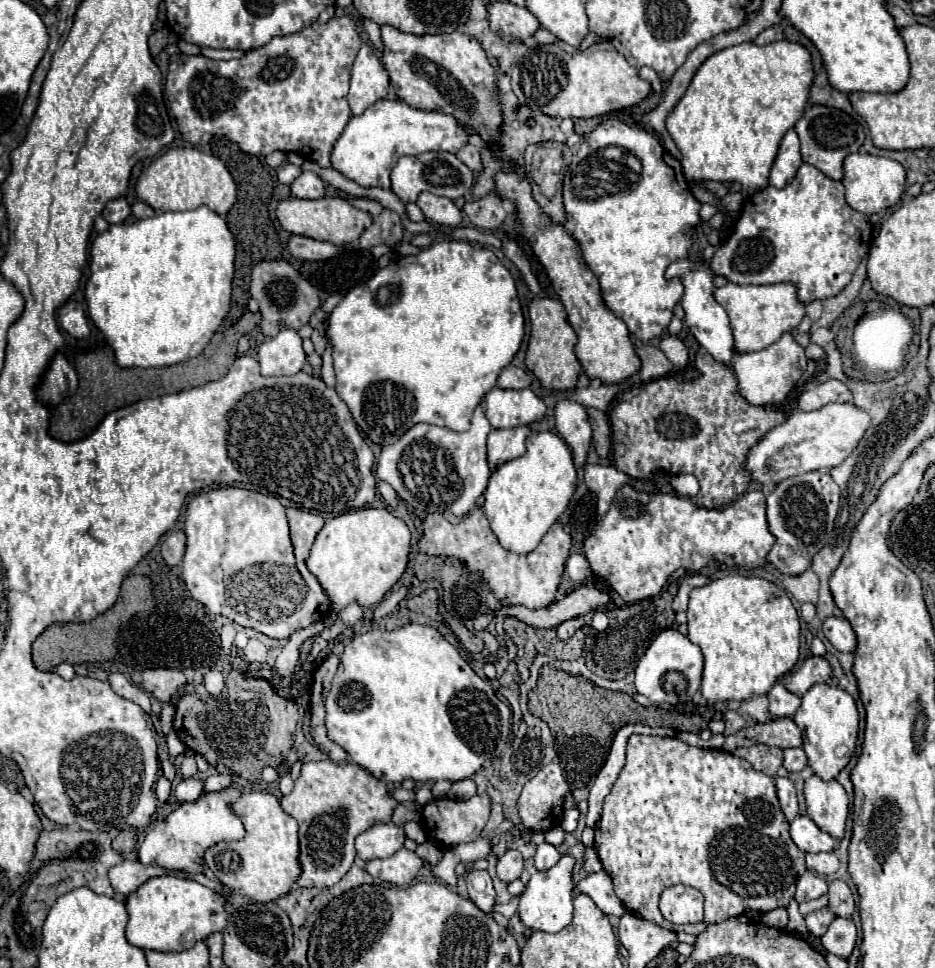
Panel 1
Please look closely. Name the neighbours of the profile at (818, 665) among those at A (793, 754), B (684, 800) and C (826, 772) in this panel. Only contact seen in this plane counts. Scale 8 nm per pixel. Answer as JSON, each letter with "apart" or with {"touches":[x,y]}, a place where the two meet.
{"A":"apart","B":"apart","C":{"touches":[811,688]}}

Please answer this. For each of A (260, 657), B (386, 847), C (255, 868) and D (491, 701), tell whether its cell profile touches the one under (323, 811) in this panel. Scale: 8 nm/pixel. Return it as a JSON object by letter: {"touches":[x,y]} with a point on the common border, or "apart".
{"A":"apart","B":{"touches":[364,831]},"C":{"touches":[297,838]},"D":{"touches":[369,772]}}

